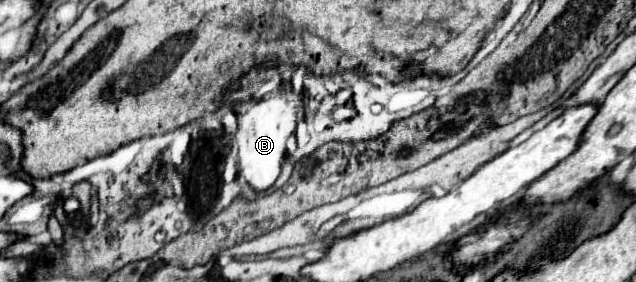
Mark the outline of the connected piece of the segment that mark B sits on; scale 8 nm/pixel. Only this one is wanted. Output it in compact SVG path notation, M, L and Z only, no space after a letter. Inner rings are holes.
M283 86L279 90L279 94L275 98L267 98L267 100L259 100L255 104L243 104L243 110L237 114L237 170L241 174L241 178L245 182L249 182L257 192L267 190L279 176L281 172L281 162L285 158L285 144L289 140L289 136L293 134L295 126L297 126L297 108L305 106L307 96L305 94L295 94L293 90L287 92Z

